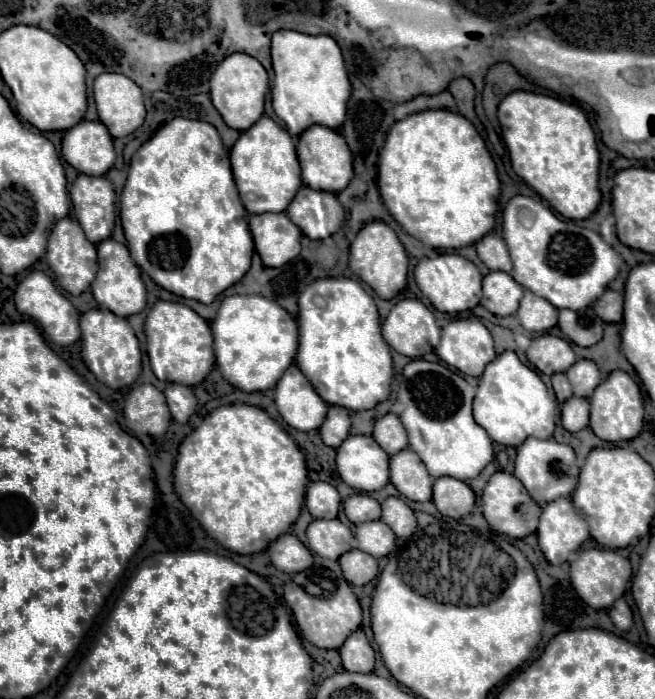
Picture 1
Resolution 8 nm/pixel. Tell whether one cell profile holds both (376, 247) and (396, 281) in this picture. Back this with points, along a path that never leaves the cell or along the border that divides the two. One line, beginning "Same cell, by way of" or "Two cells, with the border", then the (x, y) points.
Same cell, by way of (389, 265)

